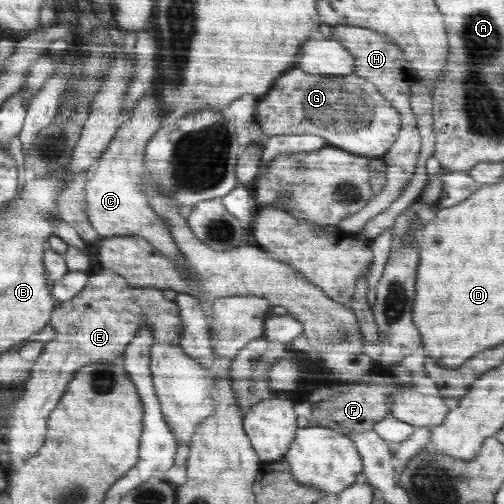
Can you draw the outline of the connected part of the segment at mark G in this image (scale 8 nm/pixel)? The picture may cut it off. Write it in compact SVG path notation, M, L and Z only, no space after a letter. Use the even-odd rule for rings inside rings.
M295 67L277 78L278 86L259 98L255 122L269 137L312 133L363 157L383 157L400 133L401 112L376 87L358 75L312 75Z

